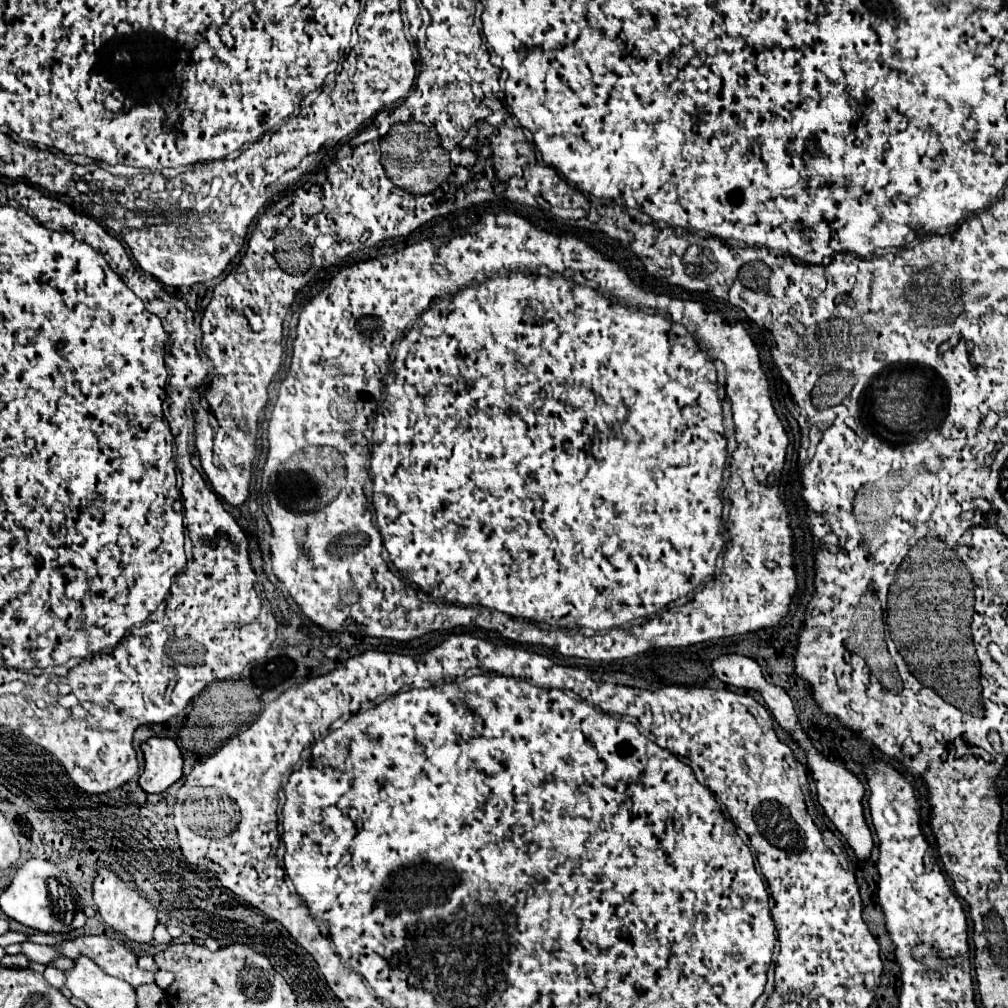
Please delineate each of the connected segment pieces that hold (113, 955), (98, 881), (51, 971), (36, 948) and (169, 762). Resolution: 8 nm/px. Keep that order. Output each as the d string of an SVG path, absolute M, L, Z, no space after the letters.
M76 937L72 941L64 941L60 943L60 953L70 959L86 955L104 969L104 973L124 979L132 987L154 981L154 973L138 969L136 955L128 947L108 937Z
M98 869L98 877L94 879L94 903L96 903L102 919L110 927L114 927L116 931L124 933L128 939L132 939L136 943L150 943L152 941L152 933L158 923L156 909L140 893L130 889L114 871Z
M46 967L44 979L46 979L52 987L58 987L58 989L64 985L64 973L62 973L60 969L54 969L54 967Z
M24 941L20 943L22 947L22 953L30 959L30 961L36 961L36 963L50 963L52 959L58 959L60 953L54 949L54 947L48 947L48 945L36 945L36 943L30 943L30 941Z
M152 737L142 745L144 773L138 783L146 793L162 793L182 777L182 753L174 739Z

